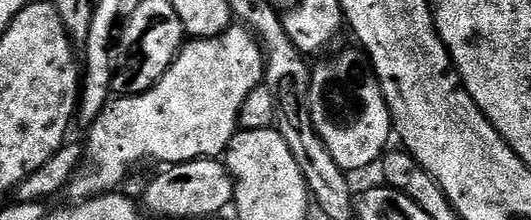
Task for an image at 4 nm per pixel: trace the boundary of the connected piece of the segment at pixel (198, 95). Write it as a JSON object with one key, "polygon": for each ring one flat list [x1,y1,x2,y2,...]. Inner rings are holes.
{"polygon":[[231,26,218,36,206,40,191,39,178,53,172,66,139,96,120,96,111,99,93,124,89,125,84,143,84,159,77,172,70,178,69,199,77,202,104,196,107,192,119,191,126,175,137,164,155,160,158,166,183,164,189,160,205,160,221,157,234,133,239,131,238,115,244,98,259,87,264,76,264,57,258,41,245,27]]}

